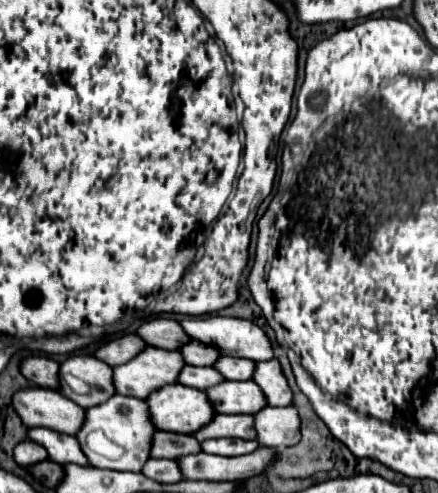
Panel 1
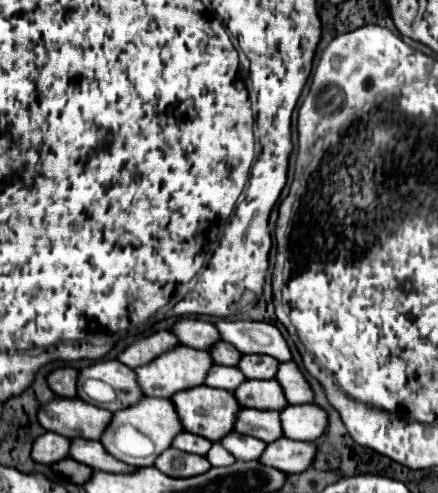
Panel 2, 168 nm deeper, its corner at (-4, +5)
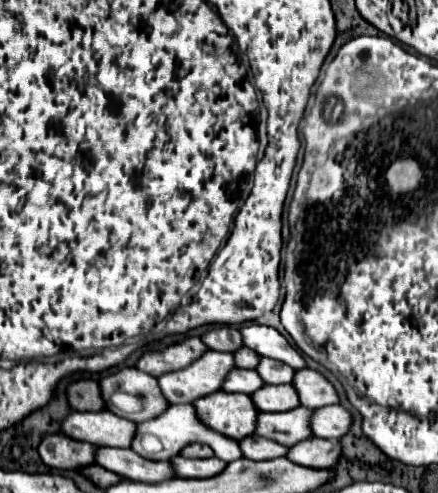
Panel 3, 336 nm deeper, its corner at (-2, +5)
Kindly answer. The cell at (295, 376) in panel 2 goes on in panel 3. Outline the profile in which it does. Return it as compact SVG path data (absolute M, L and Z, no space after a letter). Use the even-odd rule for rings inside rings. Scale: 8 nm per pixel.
M302 369L296 371L294 383L292 383L300 395L300 403L310 409L320 409L326 405L340 403L338 393L334 385L318 371L314 369Z

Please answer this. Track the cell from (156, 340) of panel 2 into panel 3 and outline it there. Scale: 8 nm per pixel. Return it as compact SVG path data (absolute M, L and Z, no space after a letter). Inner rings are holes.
M190 337L164 351L148 351L136 367L144 373L150 373L152 377L160 377L162 373L184 369L186 365L190 365L190 361L196 361L196 357L202 357L202 353L206 351L208 347L200 337Z

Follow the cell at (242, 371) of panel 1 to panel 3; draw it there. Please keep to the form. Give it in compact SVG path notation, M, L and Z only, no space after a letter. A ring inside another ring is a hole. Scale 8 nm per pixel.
M262 357L260 359L260 365L256 369L260 373L260 377L270 383L270 385L282 385L282 383L292 383L294 379L294 369L290 369L288 365L280 363L280 361L274 361L274 359L268 359L268 357Z

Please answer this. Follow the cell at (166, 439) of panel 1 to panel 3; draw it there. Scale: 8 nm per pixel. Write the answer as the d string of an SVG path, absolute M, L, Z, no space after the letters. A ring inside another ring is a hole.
M194 443L194 445L188 445L182 455L186 459L206 459L206 457L212 457L214 451L208 447L208 445L200 445L200 443Z

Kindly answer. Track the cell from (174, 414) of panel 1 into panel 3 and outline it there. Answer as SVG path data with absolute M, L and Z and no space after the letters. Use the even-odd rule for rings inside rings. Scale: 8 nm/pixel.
M226 391L202 397L194 401L194 407L202 423L236 441L242 441L242 437L254 433L254 425L260 413L258 409L254 409L254 401L250 401L250 395Z

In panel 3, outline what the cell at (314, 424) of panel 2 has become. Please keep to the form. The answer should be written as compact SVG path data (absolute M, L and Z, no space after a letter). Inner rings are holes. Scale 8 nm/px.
M342 405L320 407L312 415L312 431L316 437L342 439L352 425L352 413Z

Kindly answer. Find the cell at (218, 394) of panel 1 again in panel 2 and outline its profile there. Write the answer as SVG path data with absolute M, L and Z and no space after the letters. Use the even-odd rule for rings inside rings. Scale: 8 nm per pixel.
M248 379L234 391L234 397L238 399L240 407L252 409L282 409L288 405L276 379Z

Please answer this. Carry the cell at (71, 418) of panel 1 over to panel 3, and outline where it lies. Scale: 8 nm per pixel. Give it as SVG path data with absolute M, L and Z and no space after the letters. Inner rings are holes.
M110 411L70 413L62 423L62 433L76 441L88 441L96 447L130 447L136 425Z

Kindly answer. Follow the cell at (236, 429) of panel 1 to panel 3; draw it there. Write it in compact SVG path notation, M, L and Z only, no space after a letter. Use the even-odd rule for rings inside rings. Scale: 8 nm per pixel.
M296 407L284 413L260 413L256 433L272 441L278 441L286 447L296 445L298 441L312 437L310 413L312 411L306 407Z

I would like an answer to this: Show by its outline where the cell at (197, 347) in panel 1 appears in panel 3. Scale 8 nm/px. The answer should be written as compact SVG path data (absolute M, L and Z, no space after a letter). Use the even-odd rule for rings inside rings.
M246 347L238 349L234 353L234 359L236 359L236 367L242 367L242 369L256 369L258 361L260 361L258 353L254 353L252 349L246 349Z

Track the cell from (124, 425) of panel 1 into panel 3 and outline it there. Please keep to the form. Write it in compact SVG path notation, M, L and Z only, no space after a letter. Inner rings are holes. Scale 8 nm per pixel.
M170 405L160 417L150 419L146 423L138 425L138 435L132 441L132 449L152 461L168 461L170 457L180 455L180 451L186 445L192 443L206 443L212 447L212 451L216 453L218 459L222 461L234 461L234 459L242 459L242 449L238 449L236 441L230 441L230 437L222 437L222 433L214 433L214 429L206 429L206 425L202 425L202 421L198 421L194 407L192 405Z

